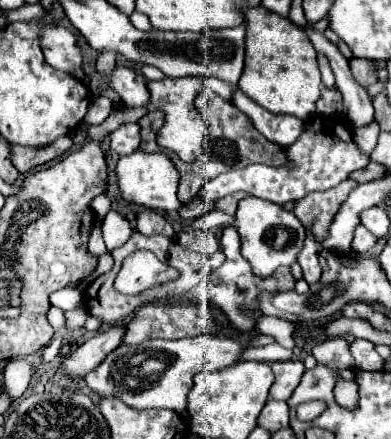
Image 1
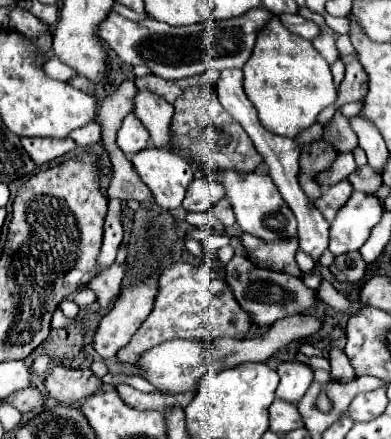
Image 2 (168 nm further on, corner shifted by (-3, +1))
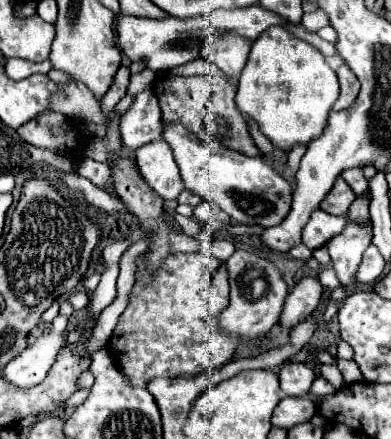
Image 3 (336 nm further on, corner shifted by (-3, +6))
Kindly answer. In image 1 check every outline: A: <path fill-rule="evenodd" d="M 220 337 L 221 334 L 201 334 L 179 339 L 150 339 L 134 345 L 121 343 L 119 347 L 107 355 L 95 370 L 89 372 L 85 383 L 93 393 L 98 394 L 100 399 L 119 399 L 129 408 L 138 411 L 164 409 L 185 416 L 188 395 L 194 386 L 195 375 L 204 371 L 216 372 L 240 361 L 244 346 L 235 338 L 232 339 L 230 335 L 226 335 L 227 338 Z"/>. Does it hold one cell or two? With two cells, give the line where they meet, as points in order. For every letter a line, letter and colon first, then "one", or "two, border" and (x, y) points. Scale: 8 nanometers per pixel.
A: one

